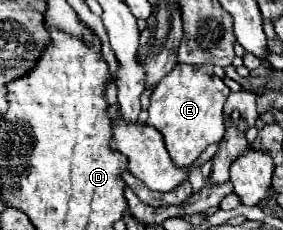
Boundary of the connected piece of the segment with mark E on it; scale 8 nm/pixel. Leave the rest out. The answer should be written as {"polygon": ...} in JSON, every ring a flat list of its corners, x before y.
{"polygon":[[178,63,160,85,156,85,150,95,148,107,148,125,158,129,164,137,166,149,176,163,176,167,188,167,194,163,200,153,212,145,220,143,224,137,224,113,222,107,226,103,230,89,224,85,220,77,212,73,212,67,194,67]]}

